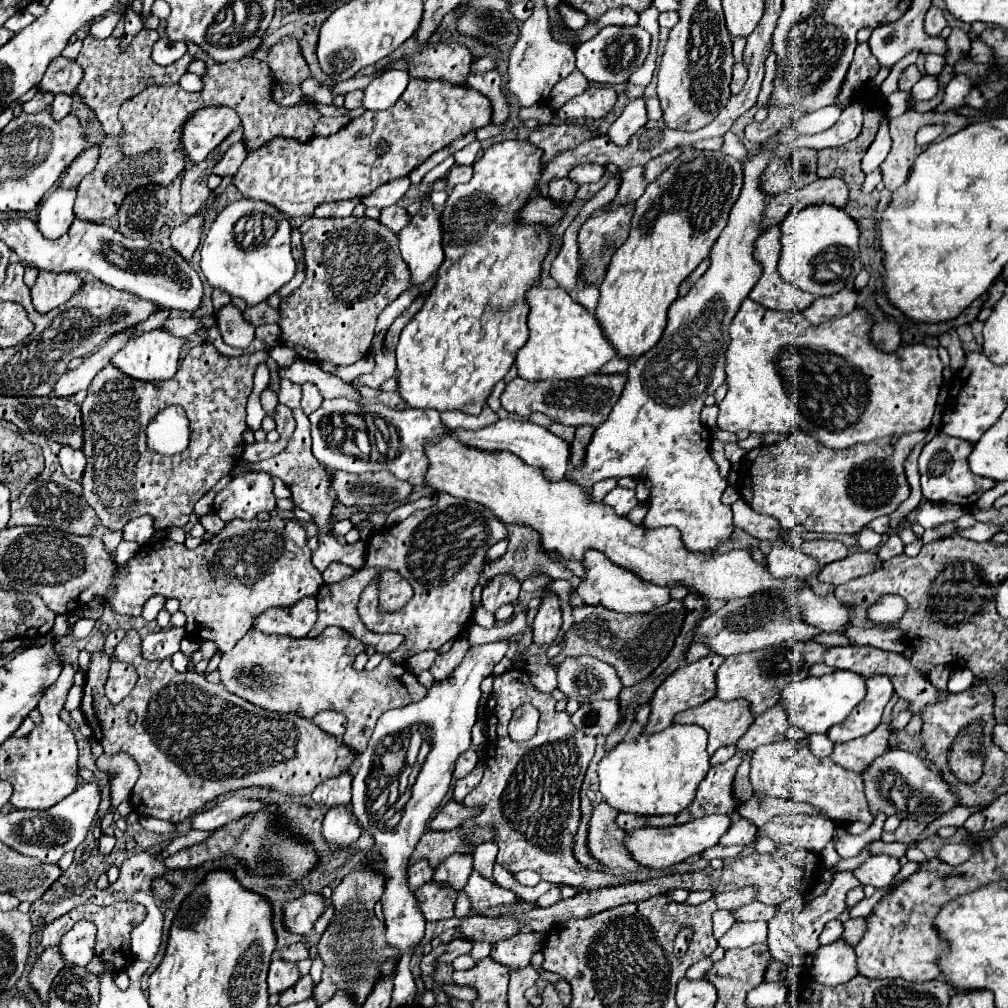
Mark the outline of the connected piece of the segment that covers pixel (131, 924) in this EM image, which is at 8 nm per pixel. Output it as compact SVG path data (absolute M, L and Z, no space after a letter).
M116 902L110 906L96 906L96 904L80 904L74 910L70 910L68 914L64 914L62 918L54 920L52 924L48 924L44 928L44 936L42 936L42 946L58 946L62 936L80 920L88 920L92 924L96 924L98 934L96 934L96 946L94 946L94 958L88 962L86 970L94 976L102 976L104 972L122 972L126 970L132 962L132 950L130 950L130 932L142 924L142 920L146 918L146 908L142 904L136 902Z

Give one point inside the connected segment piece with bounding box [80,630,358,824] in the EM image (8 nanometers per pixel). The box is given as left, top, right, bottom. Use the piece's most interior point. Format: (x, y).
(193, 741)

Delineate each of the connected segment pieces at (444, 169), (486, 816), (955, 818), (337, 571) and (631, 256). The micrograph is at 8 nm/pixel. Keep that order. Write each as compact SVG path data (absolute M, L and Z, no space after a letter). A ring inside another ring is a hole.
M448 156L444 162L440 162L430 174L426 174L426 178L424 178L424 184L434 184L436 180L440 180L440 178L444 178L446 174L448 174L448 170L454 166L454 156Z
M512 668L504 674L494 674L494 692L488 698L488 748L486 772L482 782L464 798L464 806L484 806L480 818L466 822L462 828L476 830L476 826L494 826L498 836L496 862L508 872L536 870L542 880L552 884L580 886L584 890L598 890L618 886L628 878L614 876L608 870L592 870L574 858L574 838L580 822L580 786L588 762L596 750L596 738L578 732L566 712L554 710L556 700L550 694L538 692L528 672ZM522 702L530 702L540 712L540 724L534 738L528 742L514 742L508 736L508 722L512 710Z
M981 805L971 808L965 806L957 806L956 808L950 810L950 812L947 812L946 814L940 816L940 818L934 820L934 822L927 824L925 829L920 834L918 841L921 841L930 835L935 834L941 827L944 826L954 826L956 828L962 827L968 817L977 812L980 812L984 808L985 807Z
M336 562L336 566L328 566L328 570L324 570L322 578L324 578L324 584L334 584L334 582L340 582L344 580L346 576L352 576L354 570L350 566L340 566Z
M684 150L654 182L650 182L644 194L636 200L636 212L630 226L630 236L620 250L612 256L608 274L600 284L600 300L594 316L614 346L616 354L634 362L646 354L662 336L668 306L678 298L678 286L682 280L710 254L712 244L726 226L728 214L742 188L742 164L722 152Z

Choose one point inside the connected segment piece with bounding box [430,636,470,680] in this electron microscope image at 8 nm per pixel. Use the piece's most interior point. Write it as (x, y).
(443, 665)

